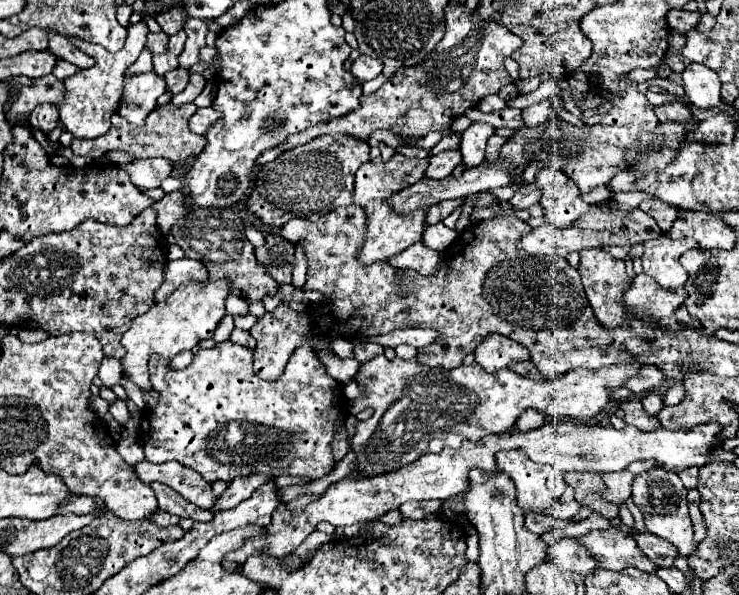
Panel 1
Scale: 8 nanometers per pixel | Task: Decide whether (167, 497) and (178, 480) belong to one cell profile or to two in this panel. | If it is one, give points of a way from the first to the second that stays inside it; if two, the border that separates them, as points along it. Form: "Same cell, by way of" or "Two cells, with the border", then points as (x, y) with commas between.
Two cells, with the border (149, 484), (153, 482), (163, 483), (168, 487), (172, 487), (184, 499), (190, 500), (190, 503), (194, 503), (194, 505), (202, 509), (212, 510)

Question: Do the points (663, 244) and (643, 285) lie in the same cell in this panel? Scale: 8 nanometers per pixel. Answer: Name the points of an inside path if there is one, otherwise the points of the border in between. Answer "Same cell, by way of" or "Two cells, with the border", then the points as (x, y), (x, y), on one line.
Two cells, with the border (643, 272), (652, 277), (652, 279), (655, 279), (663, 288), (674, 290), (675, 288), (685, 286)

